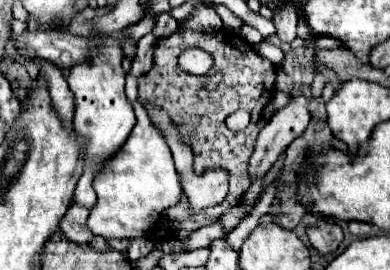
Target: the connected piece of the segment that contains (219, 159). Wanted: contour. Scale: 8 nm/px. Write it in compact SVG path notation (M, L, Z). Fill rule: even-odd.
M222 29L216 33L200 33L200 31L176 31L170 37L162 37L156 41L154 49L154 65L152 69L138 79L138 101L148 107L160 107L168 113L170 121L178 127L180 137L186 145L190 145L194 153L194 173L202 175L208 167L224 167L230 173L230 191L228 197L206 211L194 213L188 207L186 195L182 195L180 203L164 211L158 219L158 223L146 233L146 237L154 239L170 239L176 237L180 241L188 241L188 237L206 225L212 225L220 215L224 215L228 209L236 207L242 201L242 195L250 187L250 175L248 175L248 159L254 151L256 135L258 135L258 119L264 111L264 107L270 103L276 87L276 67L260 57L252 45L248 45L238 33L230 29ZM190 47L198 47L212 55L214 59L214 73L222 71L222 83L214 91L204 89L204 77L194 79L190 73L182 71L178 65L180 53L184 53ZM246 109L252 115L250 125L244 131L230 131L224 125L226 115Z

